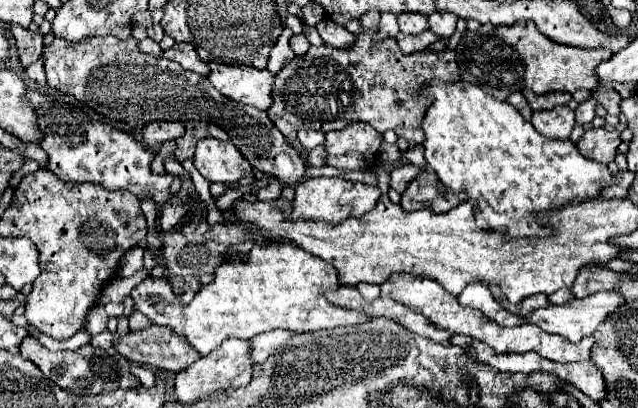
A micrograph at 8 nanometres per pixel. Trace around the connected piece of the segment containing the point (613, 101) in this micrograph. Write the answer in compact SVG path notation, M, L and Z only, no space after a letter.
M598 89L598 91L592 93L592 97L594 97L594 95L596 95L598 101L602 101L604 109L606 109L610 115L620 115L620 113L622 113L622 111L620 111L620 101L622 101L622 97L618 95L618 91L614 91L614 89L612 89L612 91L610 91L610 89L608 89L608 91L606 91L606 89L600 91L600 89Z

